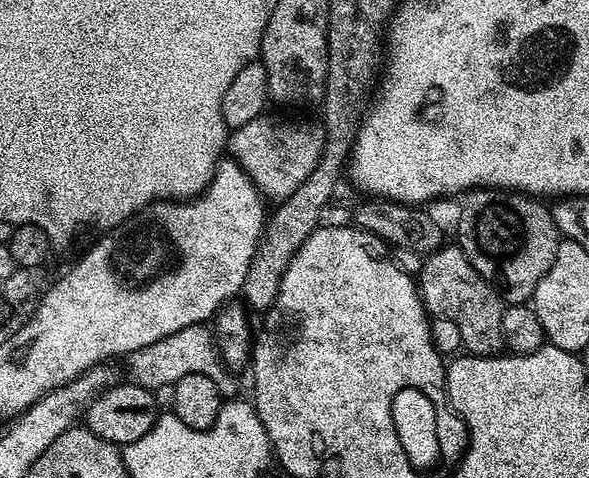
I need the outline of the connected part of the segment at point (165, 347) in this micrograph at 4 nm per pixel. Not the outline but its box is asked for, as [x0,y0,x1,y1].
[125,324,242,400]

